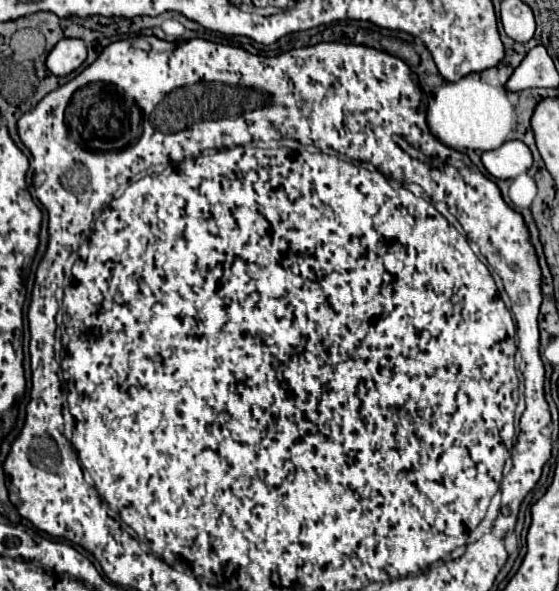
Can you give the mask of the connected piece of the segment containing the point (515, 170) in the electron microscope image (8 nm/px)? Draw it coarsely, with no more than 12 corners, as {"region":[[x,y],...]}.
{"region":[[507,141],[483,153],[481,161],[495,179],[529,171],[527,145]]}

